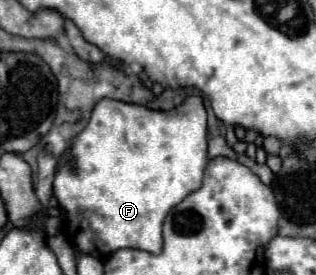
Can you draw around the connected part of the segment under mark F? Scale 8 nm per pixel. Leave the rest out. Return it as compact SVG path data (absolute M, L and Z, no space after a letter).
M189 95L171 111L153 111L137 103L101 99L91 113L89 125L73 139L71 163L75 169L63 165L53 181L53 195L66 212L67 220L74 219L77 225L71 243L99 259L107 259L123 247L161 253L163 219L177 203L203 185L207 161L207 111L201 97Z

